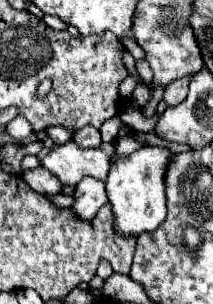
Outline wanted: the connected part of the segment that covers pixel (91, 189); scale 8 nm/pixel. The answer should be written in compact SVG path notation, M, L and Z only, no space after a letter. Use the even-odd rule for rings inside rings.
M92 177L82 179L76 185L72 197L74 197L74 203L72 203L70 211L74 213L76 219L80 219L84 223L90 223L96 217L98 209L108 203L104 183L98 179L92 179Z

